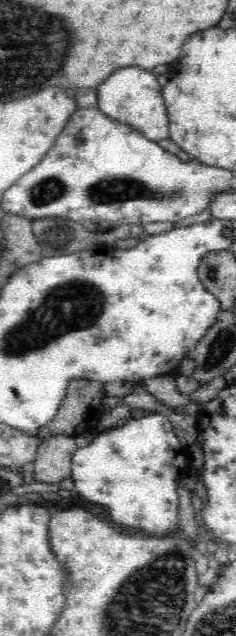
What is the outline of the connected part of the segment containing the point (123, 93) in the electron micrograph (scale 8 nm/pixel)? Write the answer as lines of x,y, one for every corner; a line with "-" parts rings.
123,67
115,71
105,83
97,87
98,109
109,118
129,124
146,139
159,142
170,138
169,120
165,101
159,93
157,77
141,67

